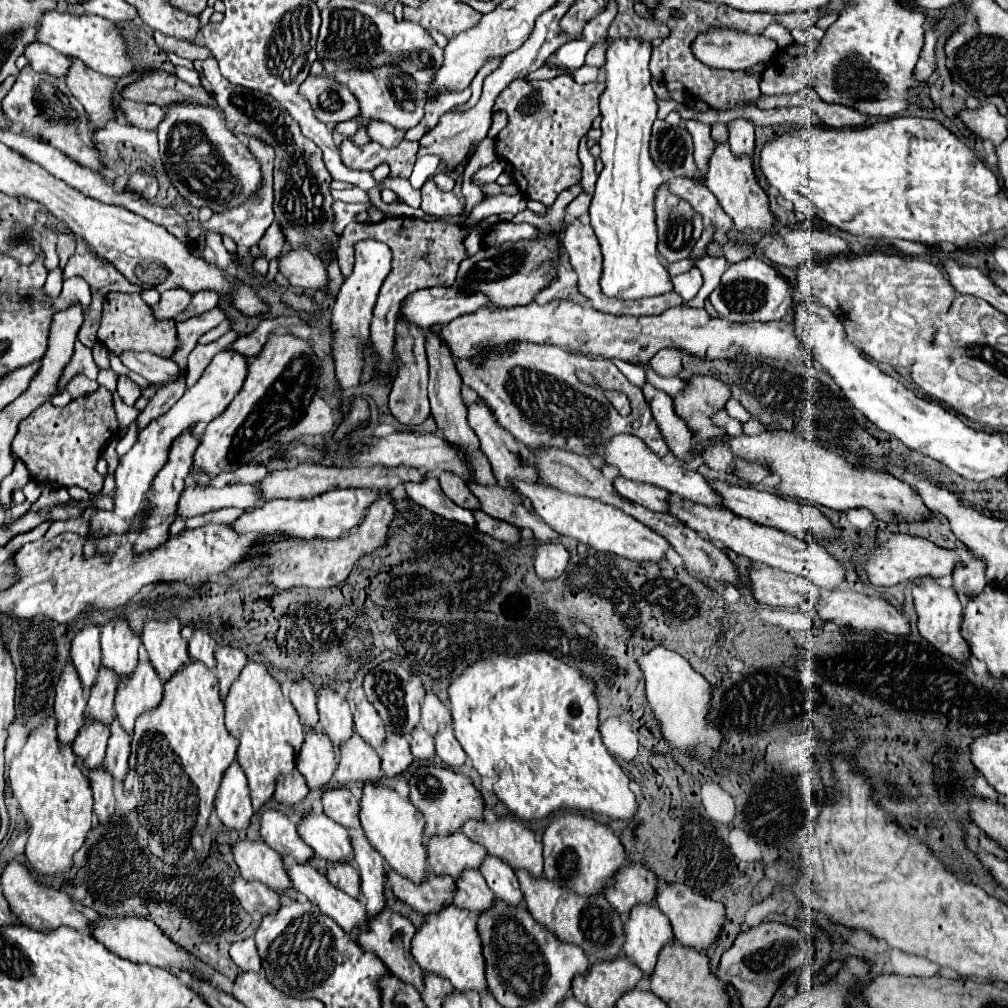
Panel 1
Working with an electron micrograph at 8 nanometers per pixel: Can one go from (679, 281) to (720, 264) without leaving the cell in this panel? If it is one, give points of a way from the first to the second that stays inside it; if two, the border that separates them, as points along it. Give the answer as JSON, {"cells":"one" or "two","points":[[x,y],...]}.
{"cells":"two","points":[[687,302],[694,300],[700,287],[703,285],[701,272],[695,266]]}

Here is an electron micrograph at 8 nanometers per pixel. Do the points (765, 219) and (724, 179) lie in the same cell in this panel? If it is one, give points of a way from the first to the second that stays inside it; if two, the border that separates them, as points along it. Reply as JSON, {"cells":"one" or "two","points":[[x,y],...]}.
{"cells":"one","points":[[739,204]]}

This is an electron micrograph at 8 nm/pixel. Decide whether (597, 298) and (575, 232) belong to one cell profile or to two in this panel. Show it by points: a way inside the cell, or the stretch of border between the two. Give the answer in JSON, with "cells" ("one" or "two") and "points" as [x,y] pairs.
{"cells":"one","points":[[589,256]]}

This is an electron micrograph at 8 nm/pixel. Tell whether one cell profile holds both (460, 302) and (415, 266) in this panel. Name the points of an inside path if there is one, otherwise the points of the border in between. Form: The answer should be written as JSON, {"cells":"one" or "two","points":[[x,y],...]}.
{"cells":"two","points":[[400,313],[403,300],[412,293],[432,287],[453,286]]}

